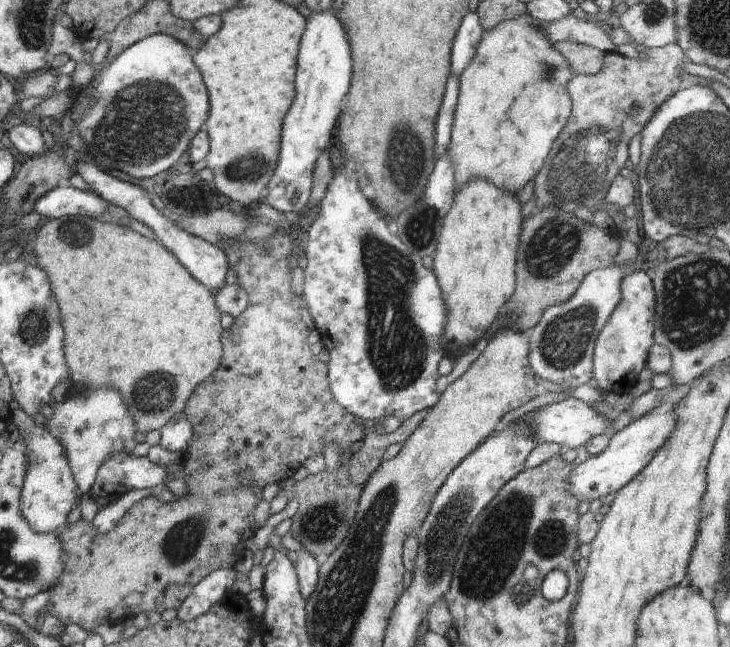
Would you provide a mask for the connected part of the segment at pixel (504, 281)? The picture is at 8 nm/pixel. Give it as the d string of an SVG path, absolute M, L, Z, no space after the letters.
M470 178L463 186L455 188L454 203L442 220L436 256L432 260L432 272L442 290L446 304L446 328L442 334L446 356L462 356L484 337L494 320L512 298L515 290L515 267L518 242L522 230L522 206L518 194L510 194L484 178Z

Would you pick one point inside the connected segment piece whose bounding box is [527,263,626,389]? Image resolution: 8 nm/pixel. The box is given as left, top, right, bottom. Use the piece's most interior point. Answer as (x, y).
(561, 346)

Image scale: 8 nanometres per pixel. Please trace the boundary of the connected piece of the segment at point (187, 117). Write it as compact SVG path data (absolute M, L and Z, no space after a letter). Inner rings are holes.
M166 34L148 36L147 38L136 42L136 44L132 44L130 48L126 48L121 54L118 54L108 66L98 66L98 68L95 68L92 79L86 86L83 86L83 91L80 90L79 93L77 91L74 92L72 106L76 104L78 96L82 96L82 94L84 94L84 96L88 96L88 94L92 96L92 100L90 100L90 108L80 116L80 122L78 122L78 126L76 126L77 133L84 141L84 146L86 146L85 152L90 152L90 154L94 156L94 159L98 160L98 164L102 164L102 168L106 168L106 170L116 169L139 179L152 178L174 166L174 164L182 158L182 154L184 154L190 147L192 138L199 131L204 130L210 112L207 89L198 68L196 68L192 61L190 50L186 48L182 42L178 42L178 40L175 40L172 36Z

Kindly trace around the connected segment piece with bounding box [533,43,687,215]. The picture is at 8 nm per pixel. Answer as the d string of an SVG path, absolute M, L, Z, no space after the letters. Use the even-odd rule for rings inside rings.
M677 43L664 47L648 49L646 55L638 59L626 58L622 54L610 52L605 54L604 66L598 74L575 75L566 86L572 102L570 118L557 140L554 140L547 162L542 166L534 180L536 198L535 210L550 208L551 205L562 208L568 214L574 214L579 205L596 212L598 205L604 203L606 192L616 174L629 161L628 149L631 139L644 130L654 112L676 92L679 92L681 75L687 62L684 50Z

